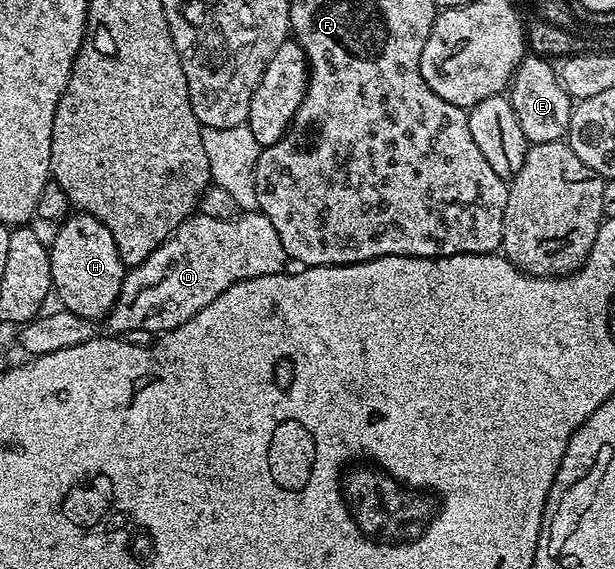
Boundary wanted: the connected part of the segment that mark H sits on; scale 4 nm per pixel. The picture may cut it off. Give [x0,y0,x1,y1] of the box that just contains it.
[49,214,126,321]

